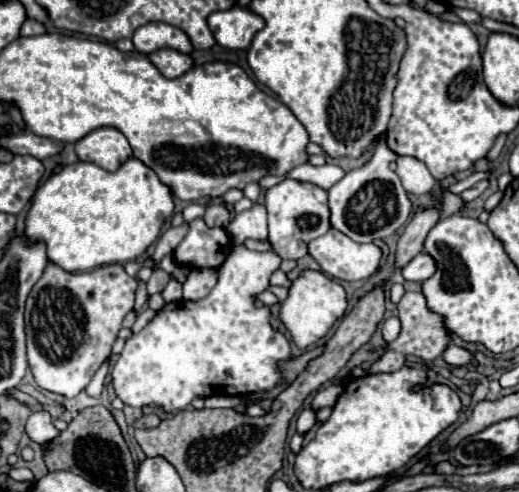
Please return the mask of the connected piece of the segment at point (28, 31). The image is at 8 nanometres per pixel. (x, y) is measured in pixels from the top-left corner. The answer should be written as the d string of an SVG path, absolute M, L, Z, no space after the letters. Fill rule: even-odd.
M26 19L26 23L22 25L22 31L20 35L28 37L28 35L44 35L46 33L46 25L36 21L36 19Z

